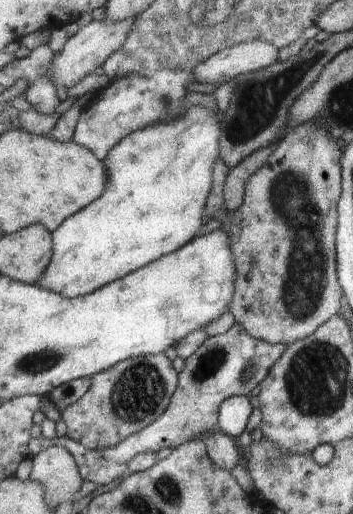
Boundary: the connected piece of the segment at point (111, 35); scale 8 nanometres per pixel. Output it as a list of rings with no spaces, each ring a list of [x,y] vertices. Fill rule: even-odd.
[[[107,18],[99,21],[93,20],[69,37],[65,46],[63,46],[63,50],[53,54],[53,60],[51,60],[51,66],[49,66],[49,76],[51,76],[56,88],[59,86],[71,88],[85,76],[102,67],[111,53],[117,52],[125,44],[133,25],[134,18],[127,18],[127,20],[121,20],[121,22],[113,22],[113,20],[107,20]]]

